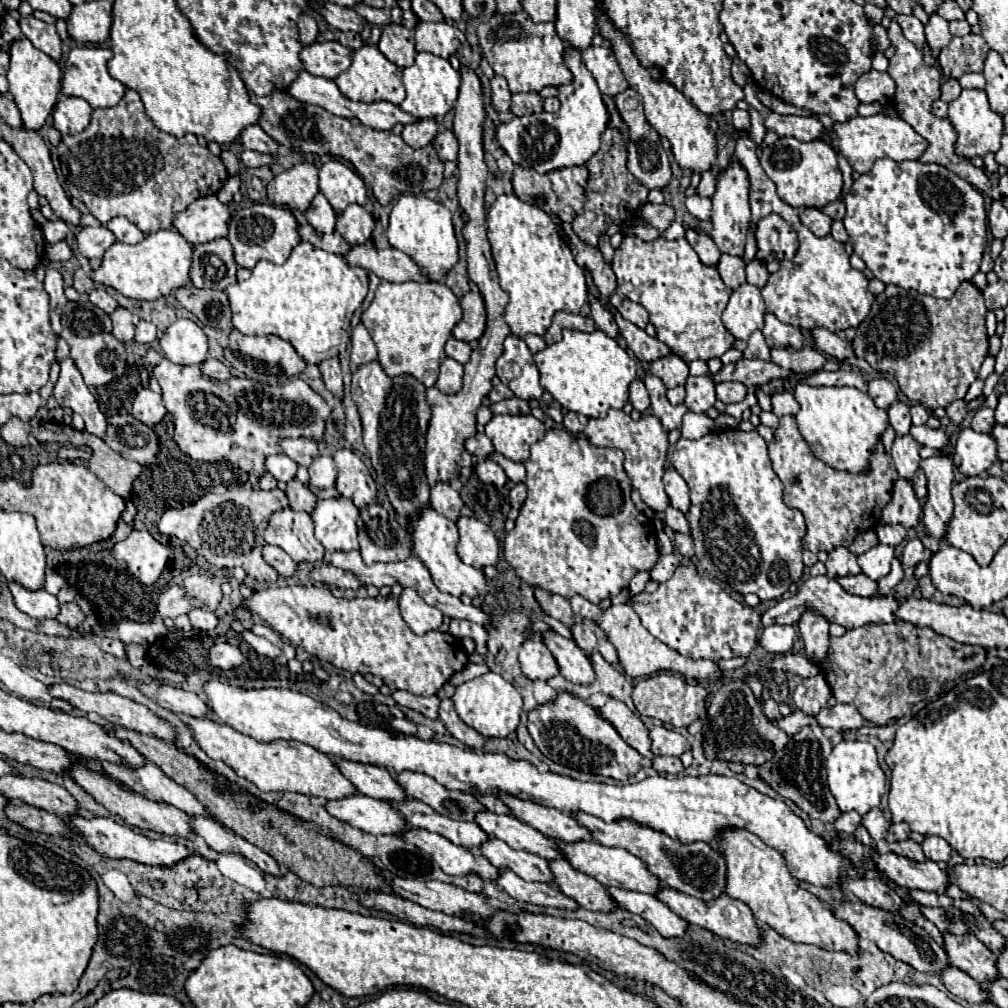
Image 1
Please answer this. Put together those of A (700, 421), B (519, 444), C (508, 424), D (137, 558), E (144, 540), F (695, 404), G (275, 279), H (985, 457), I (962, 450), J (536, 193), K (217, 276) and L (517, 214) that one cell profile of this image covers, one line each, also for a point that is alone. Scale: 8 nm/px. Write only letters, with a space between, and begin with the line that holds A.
A
B C
D E
F
G
H I
J
K
L

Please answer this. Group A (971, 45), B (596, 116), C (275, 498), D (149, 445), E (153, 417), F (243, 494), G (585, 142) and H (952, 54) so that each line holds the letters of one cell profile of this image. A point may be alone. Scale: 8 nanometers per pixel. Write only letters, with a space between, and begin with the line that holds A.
A H
B G
C F
D
E

